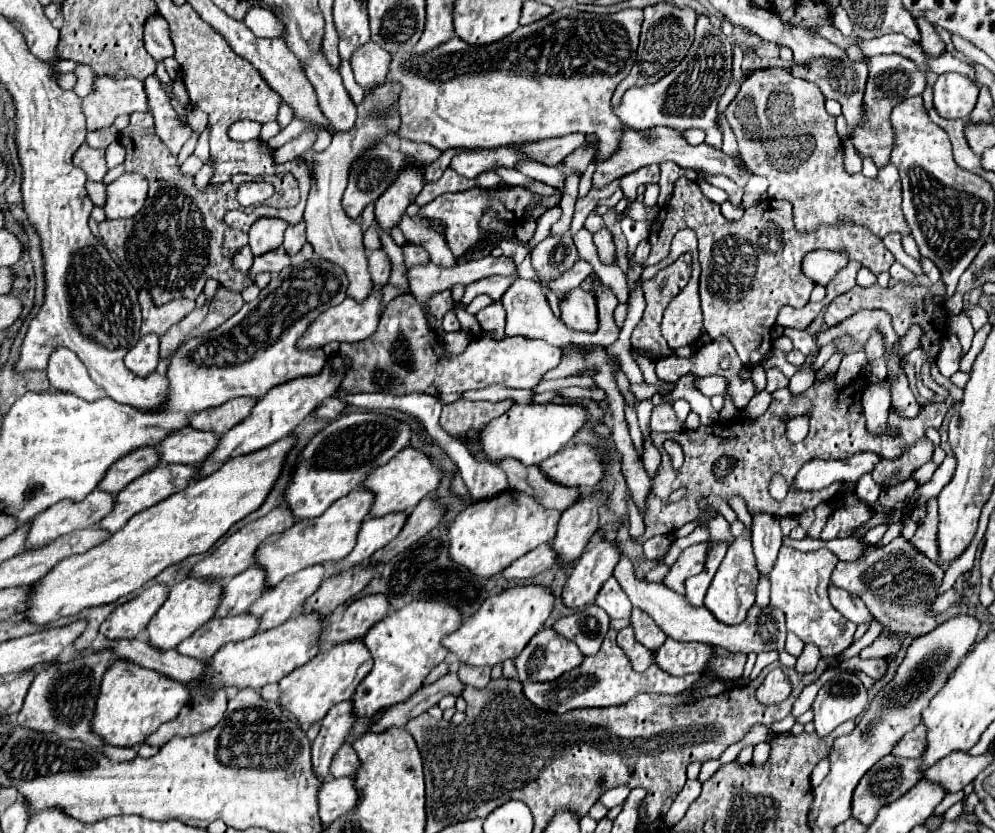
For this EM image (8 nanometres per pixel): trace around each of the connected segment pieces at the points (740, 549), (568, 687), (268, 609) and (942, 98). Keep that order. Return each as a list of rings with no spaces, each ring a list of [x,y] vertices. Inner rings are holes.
[[[749,530],[735,538],[735,542],[729,546],[717,576],[713,578],[707,596],[705,596],[705,608],[723,624],[739,624],[741,620],[745,620],[747,610],[753,606],[755,602],[755,590],[759,584],[759,570],[755,564],[755,554],[751,550],[751,540],[749,540]]]
[[[609,630],[601,650],[597,654],[593,654],[593,656],[585,656],[581,666],[565,672],[563,676],[559,676],[559,680],[551,680],[551,682],[525,682],[523,684],[525,696],[537,708],[561,714],[561,712],[567,712],[567,710],[573,710],[573,708],[619,706],[619,704],[625,704],[625,702],[633,700],[637,694],[643,694],[643,692],[679,694],[687,686],[695,684],[701,678],[699,674],[689,674],[689,676],[683,676],[683,678],[675,678],[675,676],[663,672],[657,666],[657,662],[653,662],[645,672],[639,674],[639,672],[633,670],[631,660],[627,658],[627,654],[617,646],[615,636],[617,636],[617,632]]]
[[[321,564],[309,566],[285,580],[281,584],[267,590],[253,608],[249,608],[251,614],[261,618],[259,630],[269,630],[285,620],[293,618],[303,610],[305,600],[321,586],[325,578],[325,568]]]
[[[957,72],[941,74],[933,84],[933,90],[935,90],[935,102],[933,102],[935,110],[943,118],[967,120],[979,96],[977,84]]]

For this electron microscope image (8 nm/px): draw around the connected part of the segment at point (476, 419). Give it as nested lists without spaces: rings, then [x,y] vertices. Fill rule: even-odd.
[[[507,398],[503,402],[465,402],[465,400],[457,400],[453,404],[443,406],[439,424],[455,440],[465,444],[469,448],[471,456],[477,462],[487,462],[489,464],[491,460],[487,460],[485,454],[481,454],[481,450],[479,450],[479,440],[469,438],[469,430],[481,432],[481,428],[485,428],[491,420],[495,420],[497,416],[507,412],[511,406],[513,406],[511,398]]]

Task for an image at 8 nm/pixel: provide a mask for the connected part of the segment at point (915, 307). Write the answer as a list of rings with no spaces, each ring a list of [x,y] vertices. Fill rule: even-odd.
[[[899,282],[899,284],[887,286],[887,288],[881,288],[879,284],[873,284],[869,288],[855,286],[849,292],[839,294],[827,306],[827,310],[825,310],[825,322],[827,322],[827,326],[833,326],[833,324],[849,318],[851,314],[855,314],[861,308],[883,308],[883,310],[887,310],[891,314],[891,318],[893,318],[893,330],[897,334],[905,334],[911,324],[919,324],[923,328],[923,332],[925,332],[923,338],[921,338],[923,350],[927,350],[931,356],[937,356],[939,354],[939,340],[947,332],[945,330],[945,318],[947,316],[945,316],[943,306],[935,304],[931,298],[933,298],[933,294],[927,288],[919,286],[919,284],[903,284],[903,282]]]

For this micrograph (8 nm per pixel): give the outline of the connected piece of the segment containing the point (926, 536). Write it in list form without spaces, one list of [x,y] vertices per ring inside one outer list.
[[[931,498],[927,502],[927,518],[925,522],[917,528],[915,536],[911,538],[915,548],[921,550],[925,556],[929,556],[931,560],[937,560],[939,556],[939,546],[937,546],[937,524],[939,524],[939,518],[937,518],[937,500]]]

